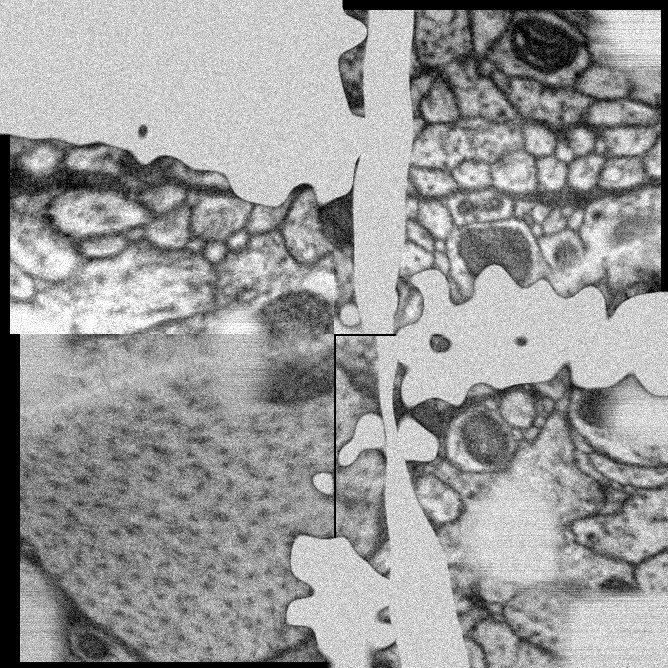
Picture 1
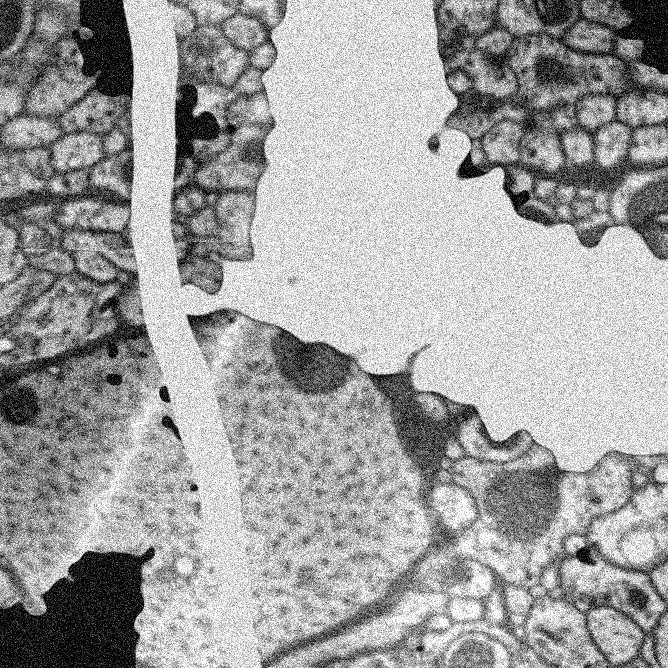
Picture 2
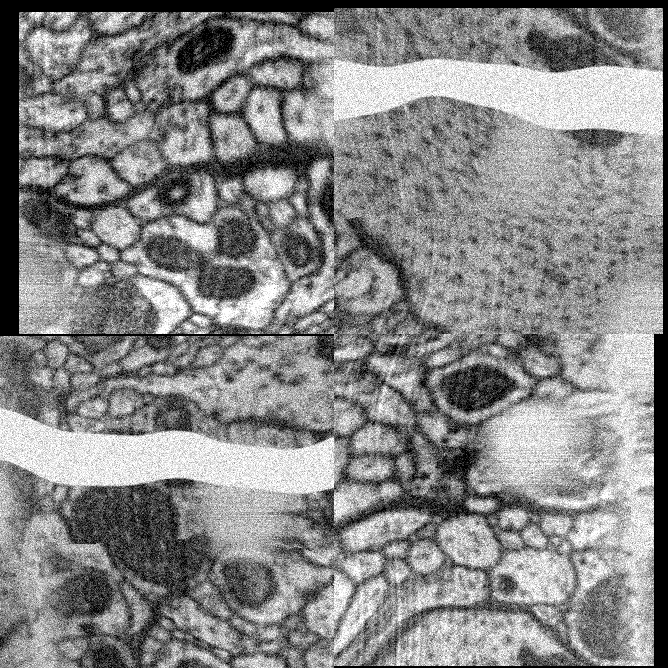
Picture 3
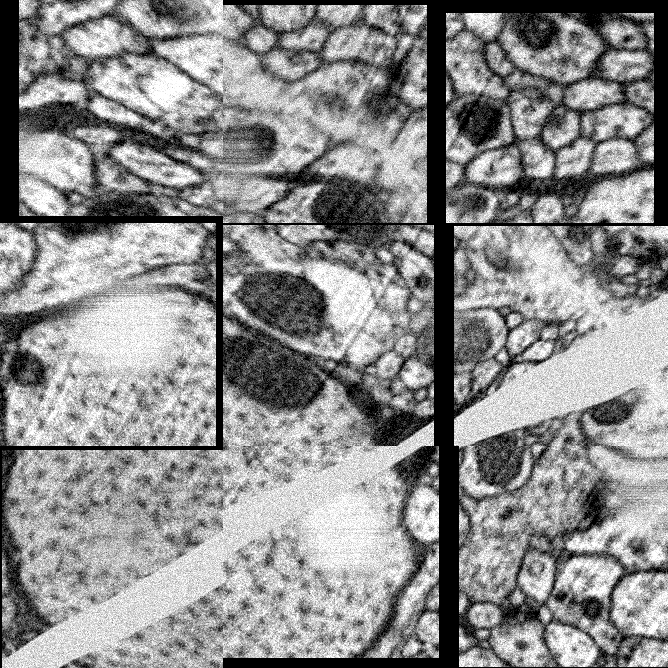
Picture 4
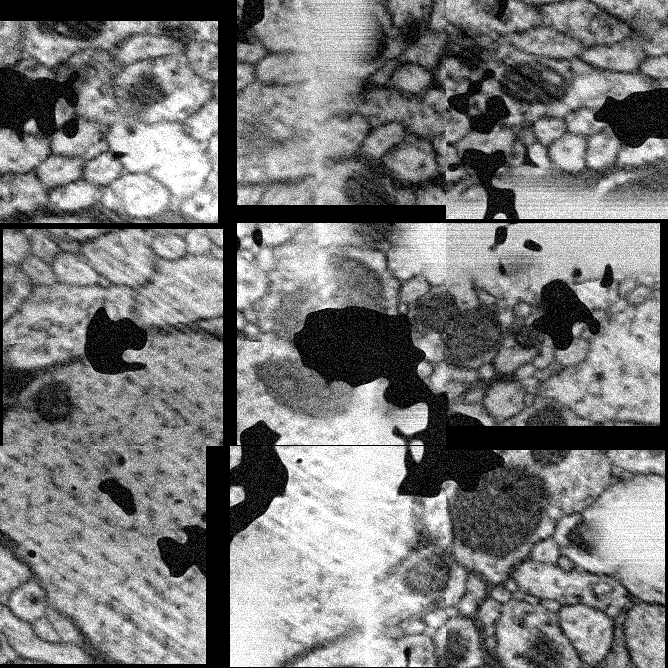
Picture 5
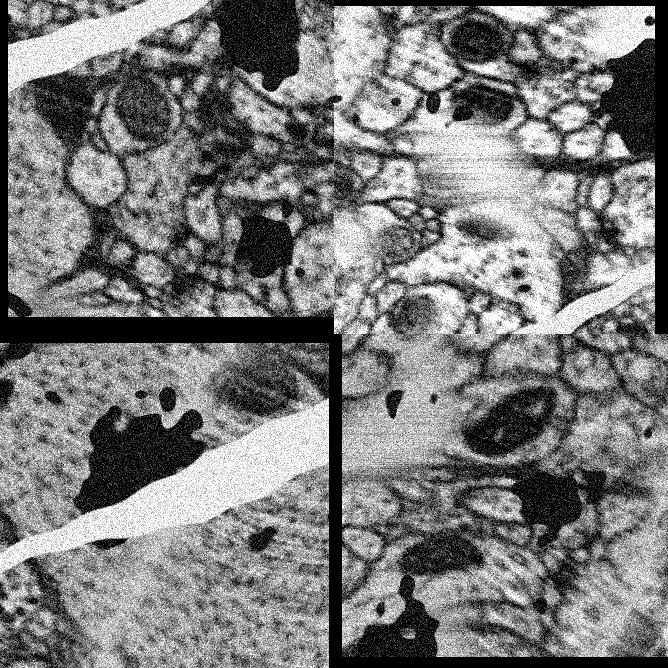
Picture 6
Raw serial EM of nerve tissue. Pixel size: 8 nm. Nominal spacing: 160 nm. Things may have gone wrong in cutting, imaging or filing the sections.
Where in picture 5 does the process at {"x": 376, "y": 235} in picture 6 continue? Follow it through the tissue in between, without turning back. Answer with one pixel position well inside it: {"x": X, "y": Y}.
{"x": 406, "y": 263}

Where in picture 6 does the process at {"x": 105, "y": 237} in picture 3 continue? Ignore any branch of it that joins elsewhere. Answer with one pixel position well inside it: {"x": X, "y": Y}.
{"x": 400, "y": 181}

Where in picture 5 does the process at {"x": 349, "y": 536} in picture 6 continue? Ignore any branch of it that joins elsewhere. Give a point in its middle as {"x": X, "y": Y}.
{"x": 72, "y": 269}

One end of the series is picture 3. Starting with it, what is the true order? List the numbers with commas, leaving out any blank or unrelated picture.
3, 5, 2, 1, 4, 6

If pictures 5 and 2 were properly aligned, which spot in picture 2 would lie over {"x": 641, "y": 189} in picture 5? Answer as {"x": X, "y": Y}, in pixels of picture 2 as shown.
{"x": 664, "y": 191}

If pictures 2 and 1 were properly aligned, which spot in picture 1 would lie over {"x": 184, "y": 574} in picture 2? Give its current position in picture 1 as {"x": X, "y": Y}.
{"x": 204, "y": 570}

